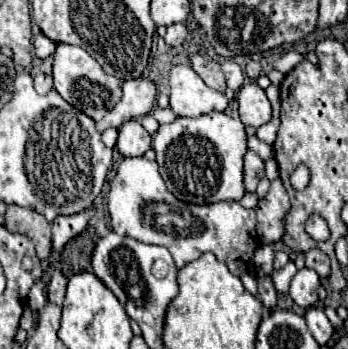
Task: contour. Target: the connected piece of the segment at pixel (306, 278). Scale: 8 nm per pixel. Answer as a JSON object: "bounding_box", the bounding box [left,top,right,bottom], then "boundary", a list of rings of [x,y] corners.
{"bounding_box":[290,268,320,308],"boundary":[[[302,268],[290,284],[290,298],[302,308],[314,306],[318,302],[318,286],[320,276],[310,268]]]}

